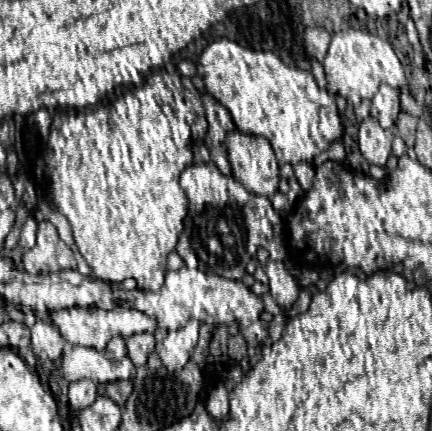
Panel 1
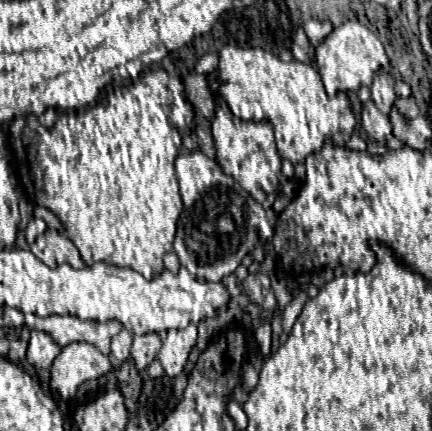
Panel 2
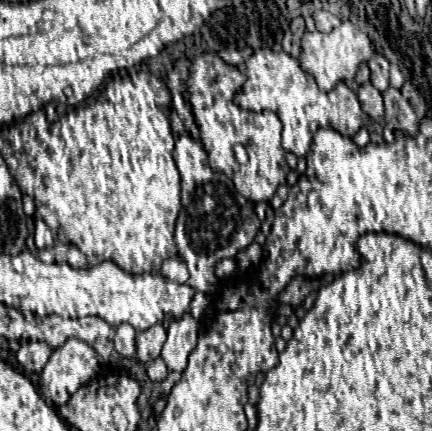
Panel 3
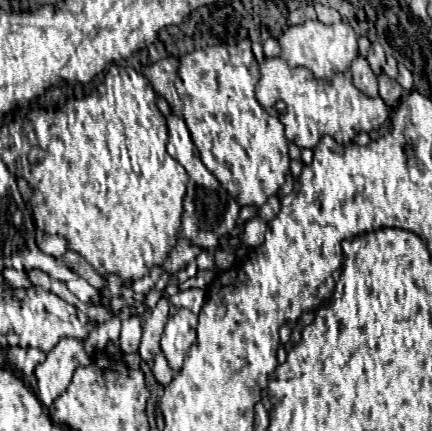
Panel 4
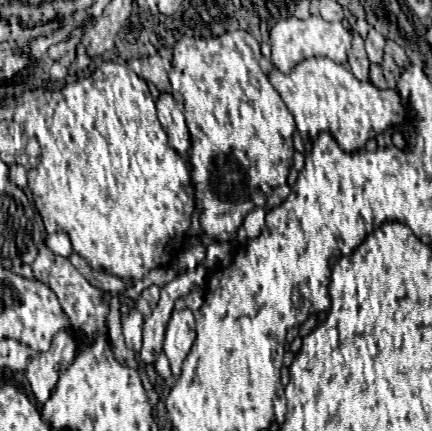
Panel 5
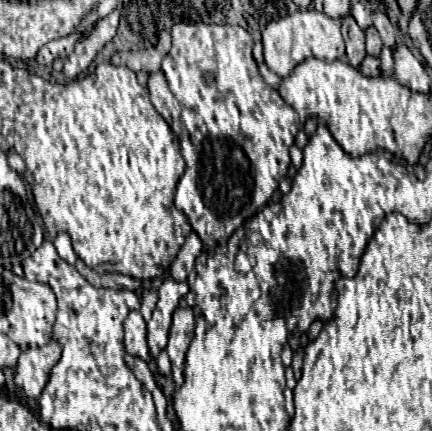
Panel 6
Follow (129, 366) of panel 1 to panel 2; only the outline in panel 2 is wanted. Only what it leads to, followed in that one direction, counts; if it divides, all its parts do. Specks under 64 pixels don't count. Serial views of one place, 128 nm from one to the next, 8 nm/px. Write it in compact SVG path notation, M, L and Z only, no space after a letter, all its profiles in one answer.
M74 342L62 348L52 364L52 388L58 390L62 400L76 394L78 386L86 380L96 380L112 370L112 362L98 348Z

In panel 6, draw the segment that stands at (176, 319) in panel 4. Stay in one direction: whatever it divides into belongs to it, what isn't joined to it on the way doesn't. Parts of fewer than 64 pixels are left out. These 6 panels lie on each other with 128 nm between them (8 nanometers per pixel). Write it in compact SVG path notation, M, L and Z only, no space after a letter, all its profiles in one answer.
M176 308L172 318L172 328L168 336L166 352L172 362L172 378L176 386L182 386L184 382L184 356L194 336L194 314L192 308Z

